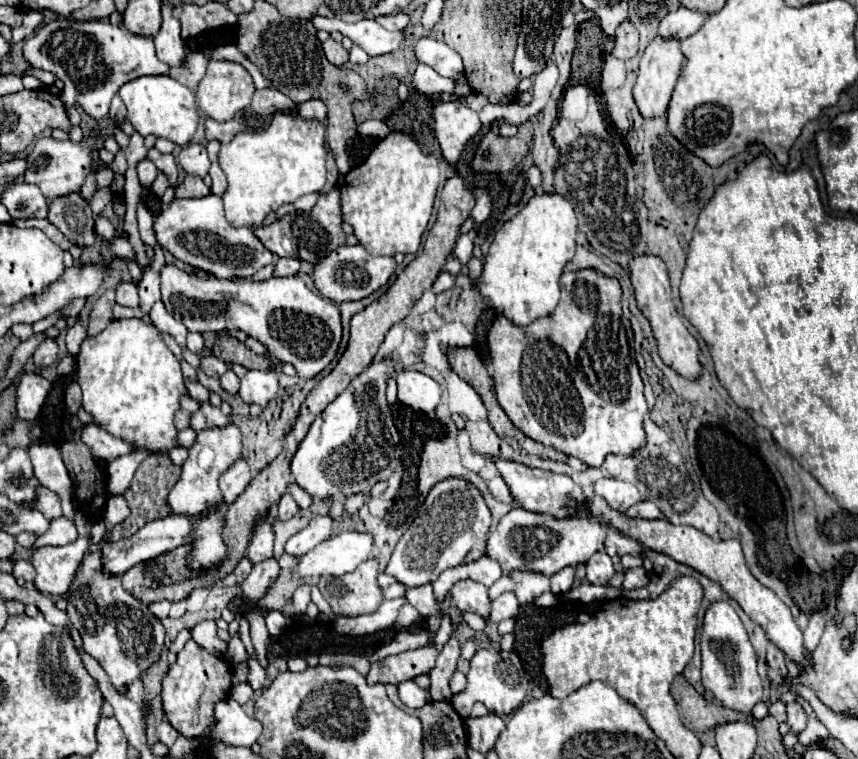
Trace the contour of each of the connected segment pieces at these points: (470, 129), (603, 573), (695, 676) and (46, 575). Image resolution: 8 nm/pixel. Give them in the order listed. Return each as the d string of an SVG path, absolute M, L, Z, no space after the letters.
M439 102L433 110L435 136L447 162L457 162L469 138L481 130L481 120L475 110L457 102Z
M595 552L591 560L587 560L587 580L595 586L603 586L613 576L613 564L611 558L605 552Z
M697 652L695 656L693 656L693 660L687 664L687 668L683 670L683 676L685 676L685 680L699 692L699 694L705 694L705 688L703 688L703 684L701 684L701 654Z
M81 512L75 514L75 524L79 538L65 546L43 546L33 554L33 566L37 570L35 588L43 594L63 598L69 590L69 584L83 560L83 554L89 548L91 522Z

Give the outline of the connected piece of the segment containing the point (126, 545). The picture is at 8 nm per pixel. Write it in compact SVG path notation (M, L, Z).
M171 514L163 520L153 520L153 522L147 522L141 530L137 530L131 538L123 538L119 542L109 542L105 544L101 550L103 550L103 560L105 560L105 568L107 572L111 574L123 574L127 572L129 568L133 568L135 564L139 562L147 562L163 552L169 552L181 544L185 544L193 532L193 524L197 520L201 520L203 516L185 516L185 514Z

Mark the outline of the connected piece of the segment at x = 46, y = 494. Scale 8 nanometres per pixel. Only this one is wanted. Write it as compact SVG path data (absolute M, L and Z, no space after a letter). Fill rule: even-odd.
M39 488L39 500L37 500L35 508L47 520L53 520L53 518L59 518L61 516L61 500L59 500L59 496L55 492L51 492L47 488Z

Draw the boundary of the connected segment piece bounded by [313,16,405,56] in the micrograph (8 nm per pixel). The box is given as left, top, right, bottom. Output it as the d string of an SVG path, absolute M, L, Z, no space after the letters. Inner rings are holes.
M313 16L313 26L317 30L327 30L327 32L341 32L343 36L351 38L357 46L361 46L369 56L381 56L389 54L399 48L405 32L389 32L375 20L361 20L355 24L343 22L339 18L321 18Z

